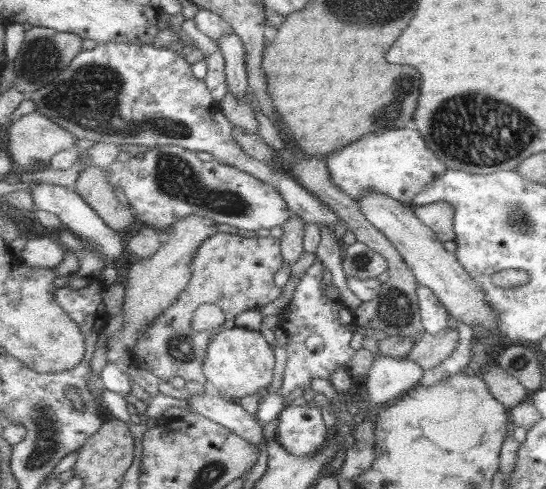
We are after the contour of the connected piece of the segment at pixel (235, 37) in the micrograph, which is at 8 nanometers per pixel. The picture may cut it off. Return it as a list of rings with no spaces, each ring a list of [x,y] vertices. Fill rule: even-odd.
[[[233,31],[225,34],[219,44],[227,58],[229,92],[233,92],[237,98],[245,98],[245,94],[250,90],[245,42],[236,31]]]

